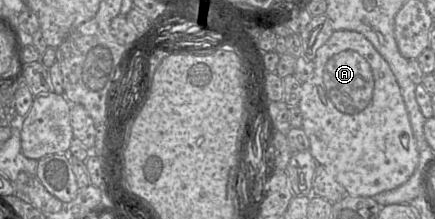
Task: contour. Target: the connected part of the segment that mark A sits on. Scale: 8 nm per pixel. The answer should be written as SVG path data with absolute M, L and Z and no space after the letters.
M334 31L328 41L318 49L314 58L314 71L311 77L302 84L302 94L298 106L302 112L302 128L309 138L310 151L316 163L325 166L336 181L347 190L348 195L373 197L401 186L414 173L419 162L418 147L397 79L387 61L361 33Z

